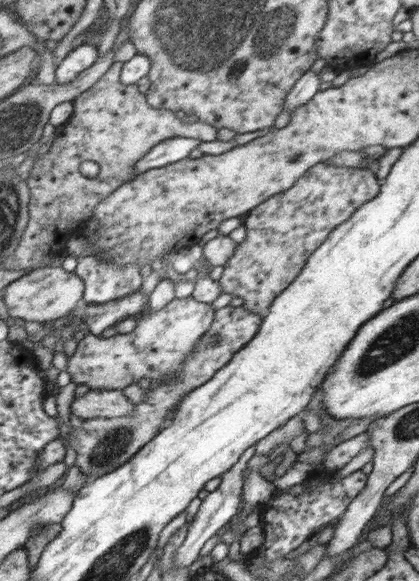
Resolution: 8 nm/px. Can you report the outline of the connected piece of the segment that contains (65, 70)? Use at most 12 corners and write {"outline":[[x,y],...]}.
{"outline":[[97,46],[76,47],[54,69],[61,85],[98,61]]}

